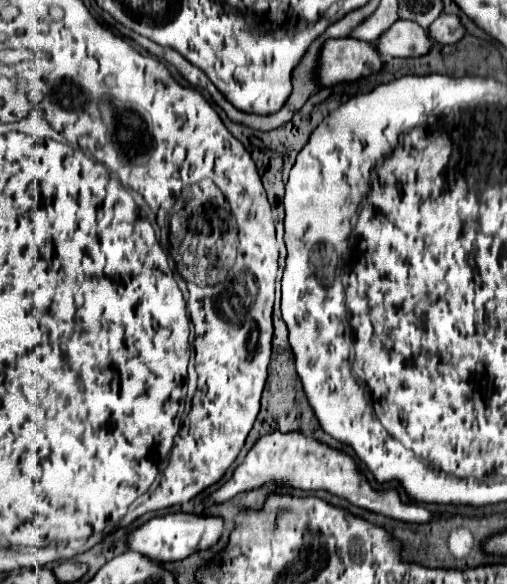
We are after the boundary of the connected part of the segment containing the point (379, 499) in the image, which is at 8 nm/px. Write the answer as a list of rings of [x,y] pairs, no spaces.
[[[272,432],[264,438],[260,438],[254,448],[248,452],[244,462],[234,470],[234,476],[214,494],[210,494],[208,500],[212,502],[226,502],[234,498],[240,492],[256,490],[264,484],[276,484],[280,488],[298,488],[298,490],[326,490],[338,498],[348,500],[354,506],[366,508],[370,512],[404,520],[404,522],[430,522],[434,516],[416,504],[404,504],[396,490],[372,490],[368,480],[358,472],[356,462],[342,450],[328,448],[326,444],[312,440],[308,436],[302,436],[298,432],[280,434]]]

